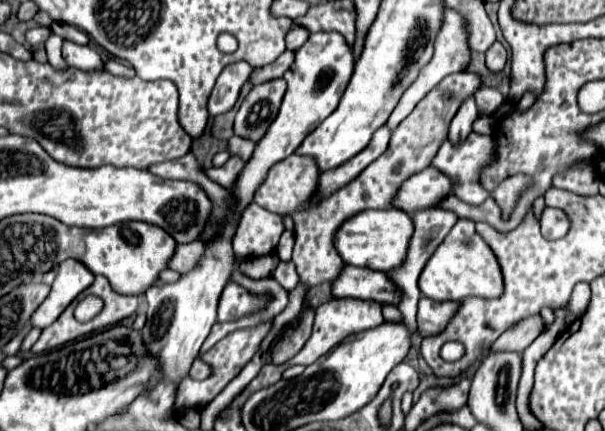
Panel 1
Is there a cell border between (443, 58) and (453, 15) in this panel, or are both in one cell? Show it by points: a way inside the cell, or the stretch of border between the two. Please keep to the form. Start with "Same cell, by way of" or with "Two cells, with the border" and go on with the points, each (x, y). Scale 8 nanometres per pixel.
Same cell, by way of (452, 38)

